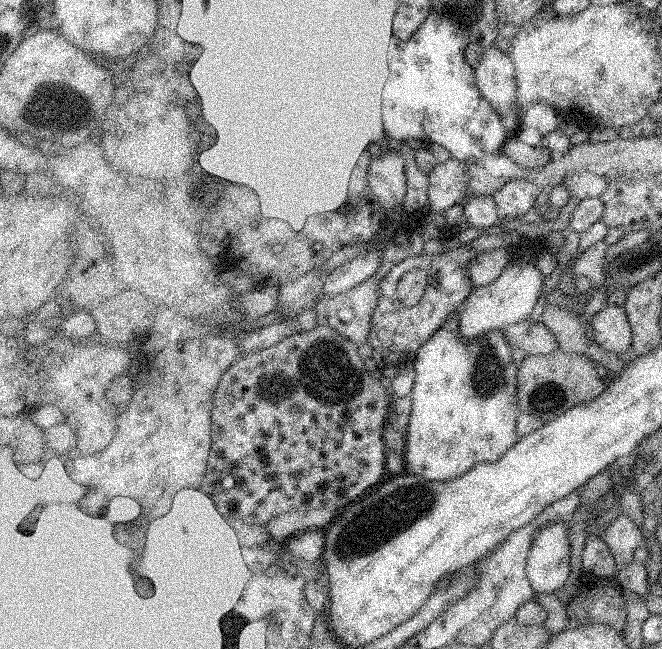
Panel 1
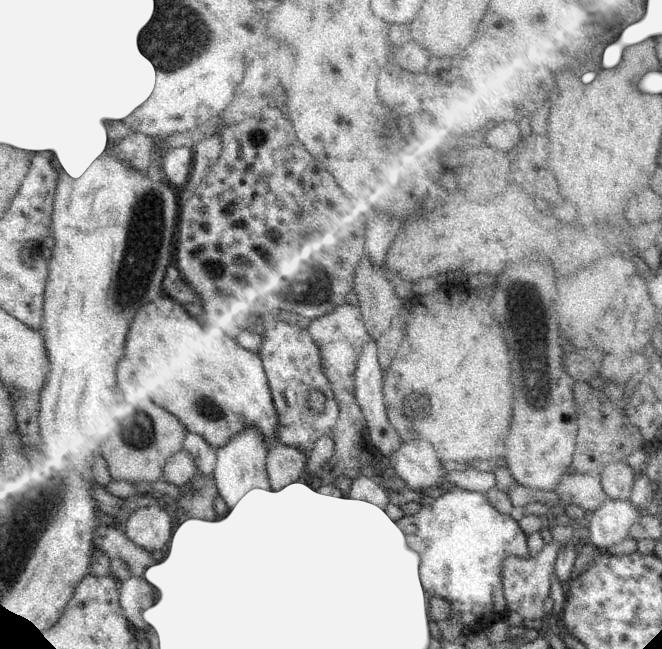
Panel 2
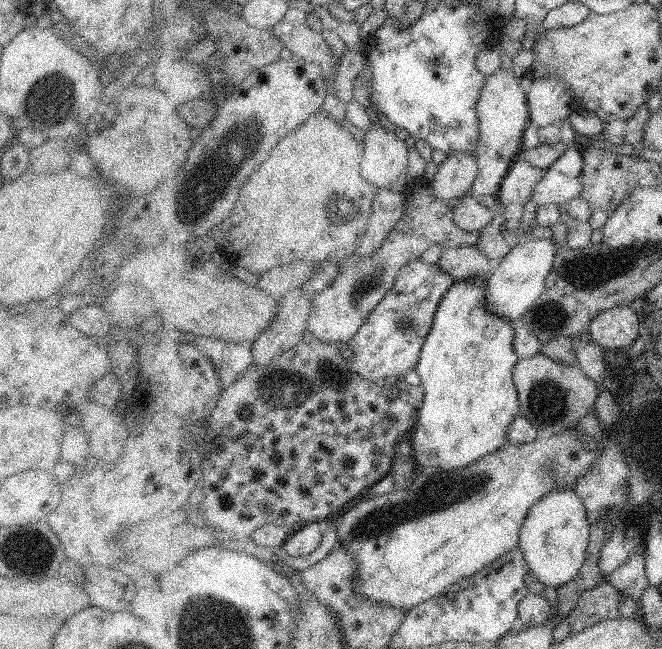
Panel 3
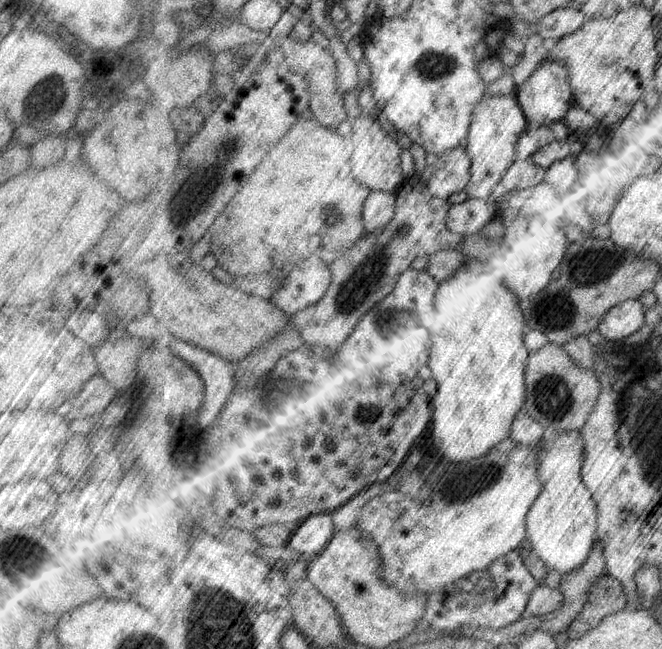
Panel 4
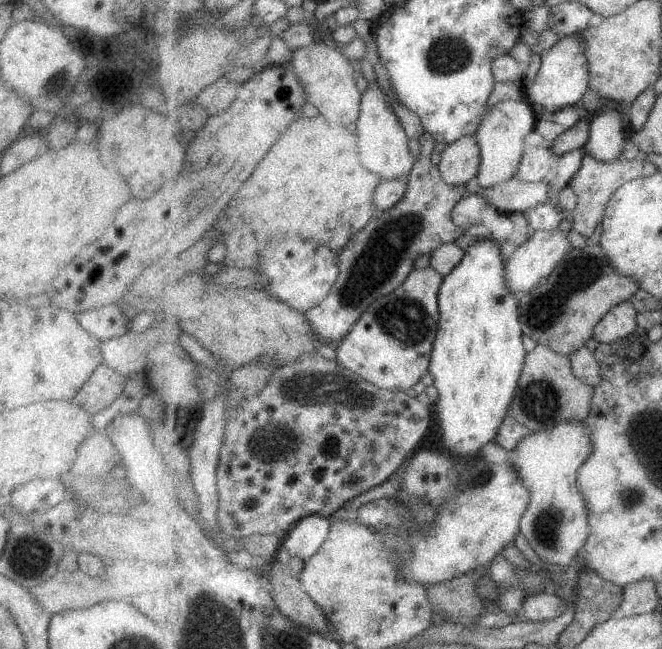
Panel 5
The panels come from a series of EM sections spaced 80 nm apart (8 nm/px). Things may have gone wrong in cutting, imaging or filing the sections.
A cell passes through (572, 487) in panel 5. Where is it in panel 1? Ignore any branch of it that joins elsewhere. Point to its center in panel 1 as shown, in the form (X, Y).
(549, 561)

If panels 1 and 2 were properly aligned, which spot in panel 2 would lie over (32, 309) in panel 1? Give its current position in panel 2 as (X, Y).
(549, 105)

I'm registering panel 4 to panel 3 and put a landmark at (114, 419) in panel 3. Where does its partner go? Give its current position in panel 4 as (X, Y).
(107, 424)

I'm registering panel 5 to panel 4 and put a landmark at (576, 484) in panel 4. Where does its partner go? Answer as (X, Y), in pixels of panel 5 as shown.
(569, 489)

